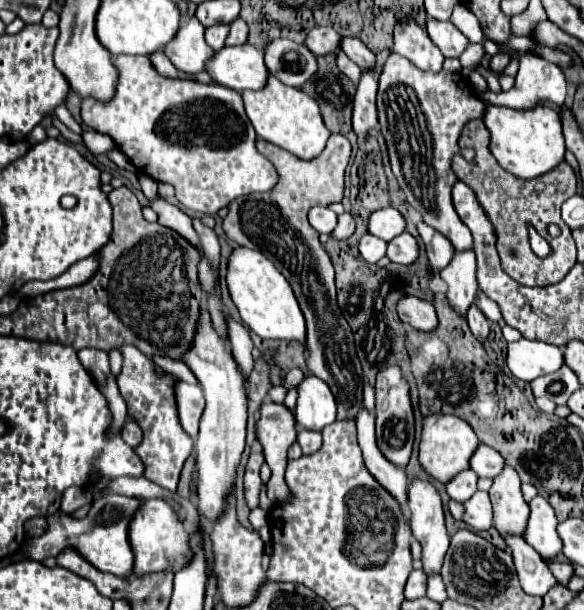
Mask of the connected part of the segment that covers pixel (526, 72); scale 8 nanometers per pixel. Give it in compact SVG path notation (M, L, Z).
M522 54L519 58L519 70L516 74L516 84L512 90L508 92L500 92L500 94L494 94L494 92L488 92L488 94L478 94L484 102L490 102L490 104L498 104L498 106L510 106L510 108L516 108L516 110L530 110L530 108L536 108L540 102L548 100L548 102L554 102L554 104L564 104L564 98L566 98L566 78L564 78L564 72L546 62L544 58L536 56L536 54Z

